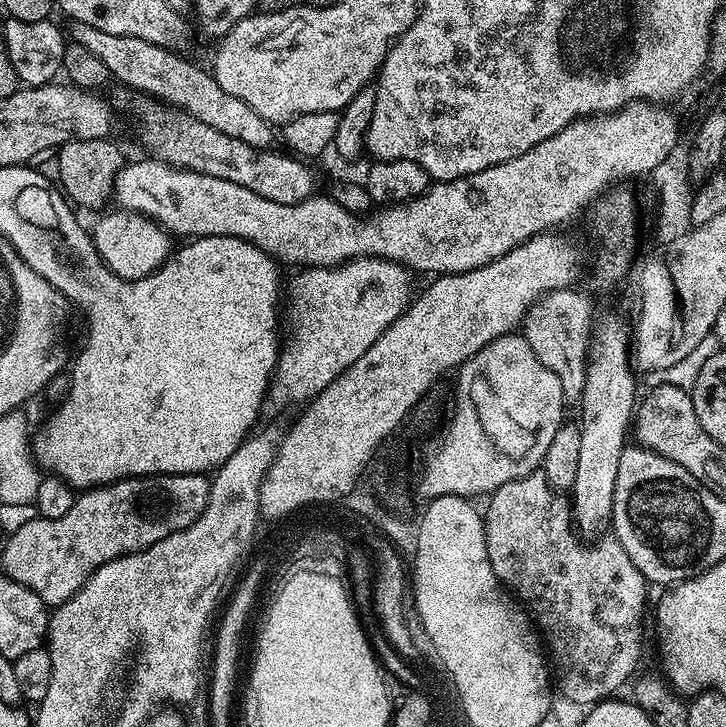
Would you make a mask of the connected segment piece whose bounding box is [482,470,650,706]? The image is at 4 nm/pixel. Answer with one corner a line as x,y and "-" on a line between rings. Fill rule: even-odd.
537,470
531,476
523,476
498,486
487,500
488,509
485,507
482,515
490,566
497,581
523,605
534,621
546,645
558,692
585,706
607,700
619,693
616,691
624,683
625,687
637,671
635,668
640,660
640,632
636,627
644,612
644,599
650,591
650,585
638,566
630,562
630,554
622,550
612,534
605,535
600,538
605,540
597,539
592,542
597,544
584,548
585,541
578,535
572,522
569,501
550,486
543,471

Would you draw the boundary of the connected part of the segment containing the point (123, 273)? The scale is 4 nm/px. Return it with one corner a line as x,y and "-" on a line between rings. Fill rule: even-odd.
127,210
115,211
106,213
96,225
91,225
92,245
98,250
102,262
106,262
108,269
118,274
118,278
140,280
163,265
173,251
174,244
168,241
171,240
169,233
147,216

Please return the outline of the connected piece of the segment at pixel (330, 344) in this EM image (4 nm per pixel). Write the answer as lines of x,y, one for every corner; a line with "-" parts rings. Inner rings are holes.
358,256
331,268
308,266
297,272
300,273
293,278
292,285
286,288
288,324
292,333
285,344
283,341
276,358
276,370
266,397
269,409
284,408
295,400
307,401
330,386
330,382
337,380
350,365
362,358
362,354
366,354
366,350
370,350
370,346
374,346
377,338
408,309
414,296
409,269
381,256

